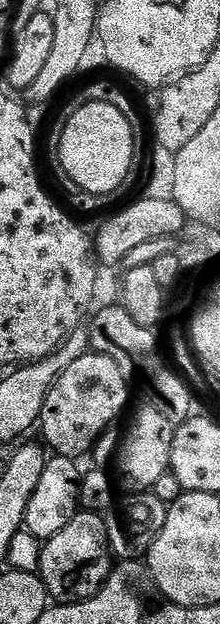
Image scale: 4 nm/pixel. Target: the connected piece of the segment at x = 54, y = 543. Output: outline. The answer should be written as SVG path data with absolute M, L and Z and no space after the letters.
M79 512L56 536L45 539L40 560L40 577L46 585L47 595L55 603L83 602L97 594L98 589L110 577L112 555L102 514Z

